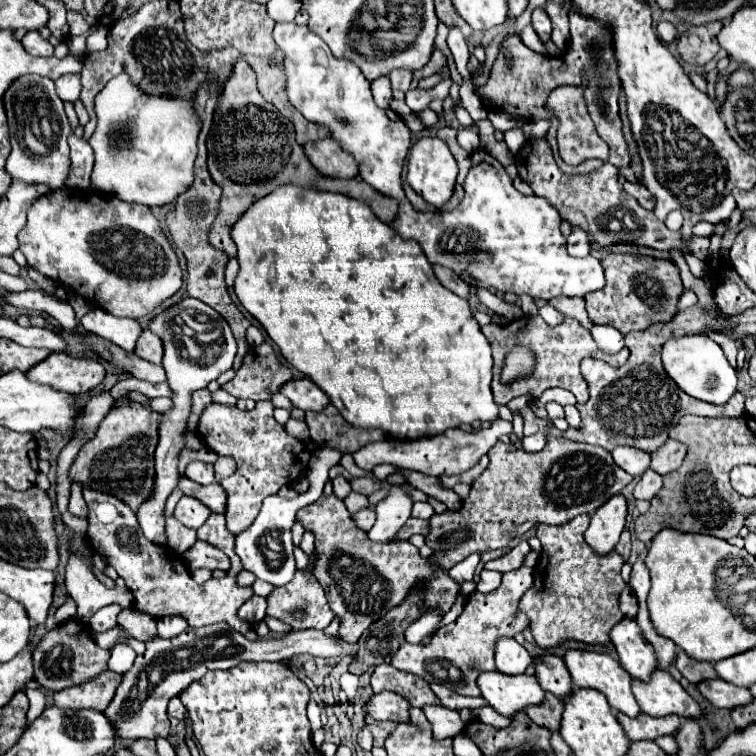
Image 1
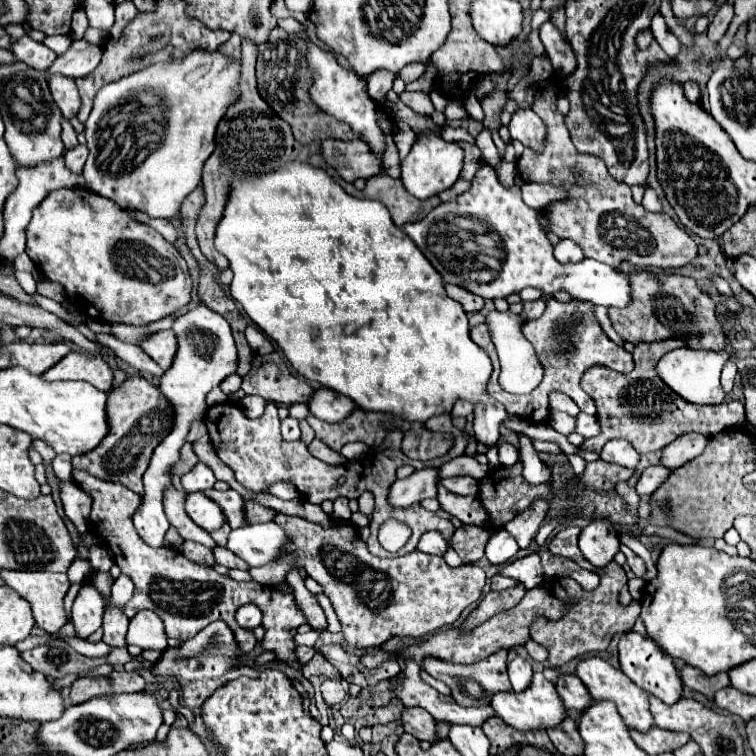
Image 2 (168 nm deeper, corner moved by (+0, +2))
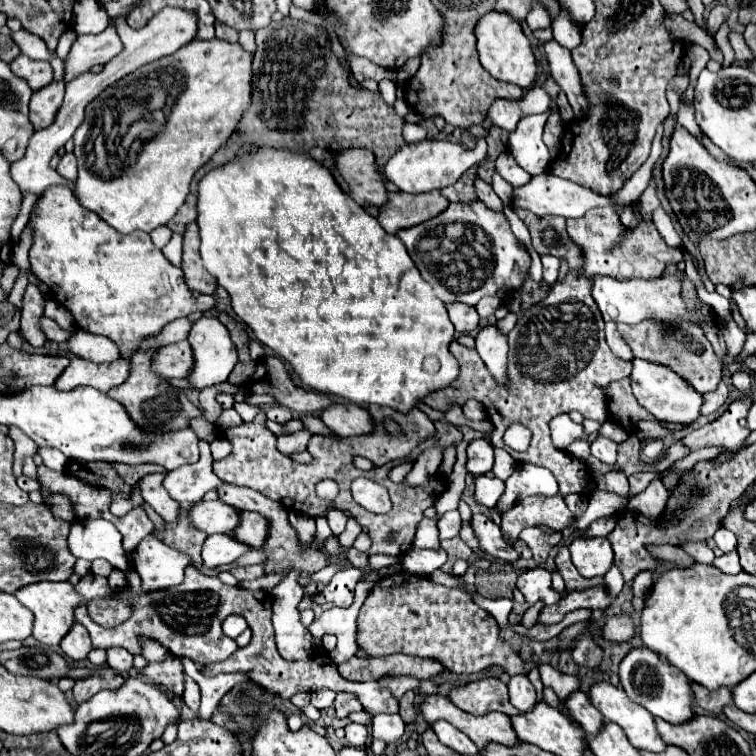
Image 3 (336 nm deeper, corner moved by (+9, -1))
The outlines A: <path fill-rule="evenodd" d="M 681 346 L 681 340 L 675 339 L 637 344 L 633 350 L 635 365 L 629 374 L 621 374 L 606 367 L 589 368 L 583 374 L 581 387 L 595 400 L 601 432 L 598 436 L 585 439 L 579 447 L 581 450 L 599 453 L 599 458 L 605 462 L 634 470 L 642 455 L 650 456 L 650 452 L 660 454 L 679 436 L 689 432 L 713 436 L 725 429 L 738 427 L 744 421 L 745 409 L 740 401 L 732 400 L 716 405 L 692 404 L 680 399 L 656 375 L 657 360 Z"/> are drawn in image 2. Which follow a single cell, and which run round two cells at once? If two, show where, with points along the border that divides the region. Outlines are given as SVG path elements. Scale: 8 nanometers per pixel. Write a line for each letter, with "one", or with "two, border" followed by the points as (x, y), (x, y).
A: two, border (599, 453), (600, 449), (610, 439), (622, 438), (641, 455)

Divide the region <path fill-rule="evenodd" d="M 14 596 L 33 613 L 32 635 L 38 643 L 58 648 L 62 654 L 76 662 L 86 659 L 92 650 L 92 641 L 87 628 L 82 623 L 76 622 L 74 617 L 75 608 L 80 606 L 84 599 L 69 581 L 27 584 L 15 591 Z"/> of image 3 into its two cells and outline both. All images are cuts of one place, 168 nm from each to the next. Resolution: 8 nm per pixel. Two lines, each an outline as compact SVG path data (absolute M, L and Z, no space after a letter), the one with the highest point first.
M43 581L27 584L27 586L20 587L19 590L15 591L14 596L34 615L32 635L36 641L55 648L59 648L60 641L76 622L74 610L84 601L69 581Z
M74 622L70 631L60 641L59 651L72 660L85 660L89 651L92 650L92 641L87 628L82 623Z

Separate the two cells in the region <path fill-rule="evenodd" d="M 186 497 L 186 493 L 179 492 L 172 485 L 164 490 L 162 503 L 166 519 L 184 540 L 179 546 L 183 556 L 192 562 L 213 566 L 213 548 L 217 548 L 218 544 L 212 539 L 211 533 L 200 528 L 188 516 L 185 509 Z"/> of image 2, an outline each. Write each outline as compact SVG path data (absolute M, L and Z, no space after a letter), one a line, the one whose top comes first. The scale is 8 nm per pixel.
M172 485L164 490L162 503L168 523L177 530L183 540L193 540L211 549L217 548L218 544L212 539L211 533L195 524L186 513L186 497L186 493L179 492Z
M184 540L183 544L179 546L179 551L186 556L188 560L197 562L207 566L213 566L215 559L213 556L213 549L199 544L193 540Z

